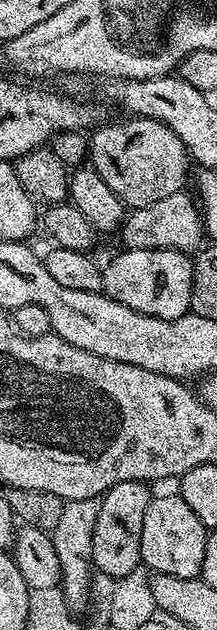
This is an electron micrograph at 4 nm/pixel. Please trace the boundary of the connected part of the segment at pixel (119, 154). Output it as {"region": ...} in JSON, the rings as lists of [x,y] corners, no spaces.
{"region":[[[123,119],[127,120],[120,124],[104,123],[89,136],[89,164],[105,178],[105,186],[131,208],[149,206],[161,202],[161,198],[169,198],[169,194],[184,191],[189,157],[181,138],[156,120]]]}

